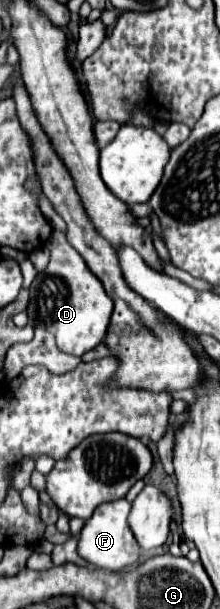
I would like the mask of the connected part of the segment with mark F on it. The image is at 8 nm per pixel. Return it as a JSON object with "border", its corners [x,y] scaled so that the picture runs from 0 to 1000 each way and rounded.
{"border":[[[573,818],[518,821],[491,828],[455,828],[418,851],[382,860],[364,883],[355,883],[355,910],[418,929],[455,929],[500,939],[545,939],[564,933],[609,929],[636,920],[636,897],[609,887],[609,877],[582,864],[582,841],[591,841],[591,824]]]}

